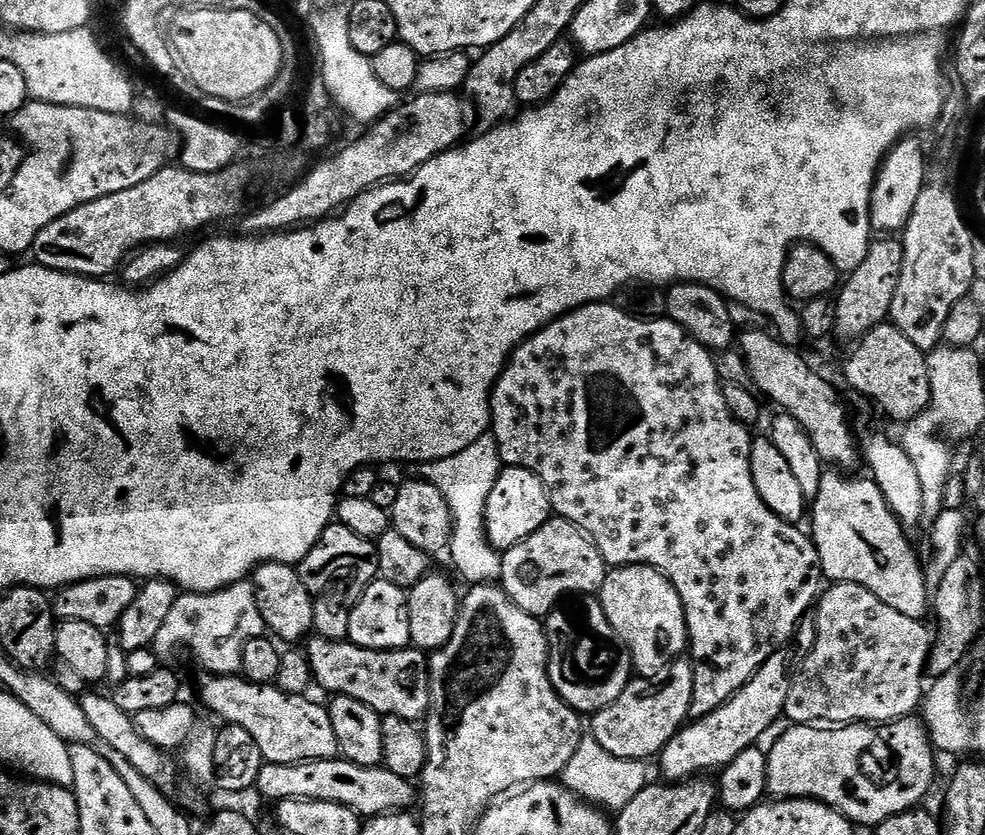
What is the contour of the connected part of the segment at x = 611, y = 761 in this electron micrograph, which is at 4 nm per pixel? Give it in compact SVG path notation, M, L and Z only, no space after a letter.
M584 716L580 720L584 736L581 737L574 757L570 758L570 762L564 767L560 775L561 781L565 788L587 803L608 812L611 812L610 810L619 812L647 787L650 780L646 770L647 763L640 760L622 760L606 753L606 750L602 749L597 740L591 736L591 719Z

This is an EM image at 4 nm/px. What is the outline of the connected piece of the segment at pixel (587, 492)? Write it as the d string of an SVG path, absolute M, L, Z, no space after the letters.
M612 302L576 308L522 341L508 357L504 373L492 387L490 432L498 442L501 461L514 468L530 470L538 476L542 486L546 486L552 512L559 519L569 520L575 528L580 529L602 554L605 564L645 564L661 572L674 586L674 590L678 590L688 627L690 659L694 670L691 715L696 718L722 707L735 692L742 690L752 675L776 653L776 649L783 648L792 639L801 620L809 615L814 601L822 592L820 559L811 535L807 531L799 532L801 529L797 525L787 524L775 516L766 502L758 498L758 490L754 490L754 474L750 474L750 450L754 436L747 431L751 432L741 421L732 417L728 397L716 373L713 353L694 342L694 338L690 338L686 330L682 330L682 326L674 321L667 318L637 320Z

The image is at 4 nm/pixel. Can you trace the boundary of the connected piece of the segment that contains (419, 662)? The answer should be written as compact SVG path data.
M313 635L307 644L308 665L312 668L312 678L317 689L320 687L332 696L354 698L370 706L370 710L382 718L397 716L420 722L428 716L428 656L420 649L409 646L393 652L366 650L348 640L327 640L318 635Z

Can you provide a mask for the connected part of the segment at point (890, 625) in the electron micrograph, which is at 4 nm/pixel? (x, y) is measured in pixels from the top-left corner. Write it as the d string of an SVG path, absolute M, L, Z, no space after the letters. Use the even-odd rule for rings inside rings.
M833 583L831 587L815 605L814 650L810 650L804 659L804 665L790 686L790 698L786 698L784 716L792 719L789 721L793 725L809 726L879 726L911 717L915 713L912 711L919 704L921 707L926 696L924 680L928 656L932 652L933 629L929 625L927 628L924 620L898 614L898 610L886 606L882 598L874 598L874 594L862 586Z

